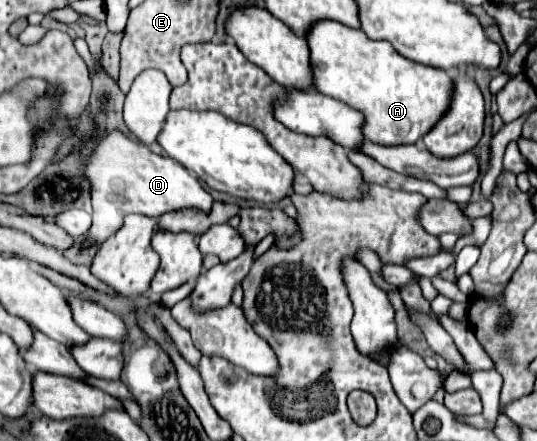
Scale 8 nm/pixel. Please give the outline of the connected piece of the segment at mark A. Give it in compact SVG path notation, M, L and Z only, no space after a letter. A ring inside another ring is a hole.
M320 21L308 29L308 47L312 63L312 87L330 95L364 115L364 139L380 145L408 145L418 143L434 123L444 115L452 97L452 77L436 67L414 63L396 53L388 41L370 41L360 29L342 27L336 21Z

